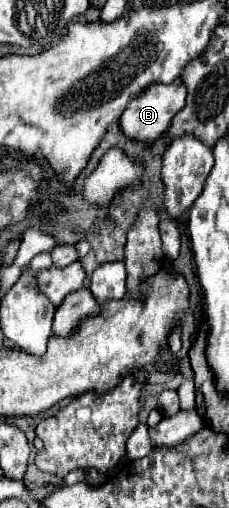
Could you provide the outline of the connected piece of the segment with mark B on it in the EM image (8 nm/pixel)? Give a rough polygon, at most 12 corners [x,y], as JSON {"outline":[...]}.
{"outline":[[180,82],[152,84],[118,118],[126,138],[154,142],[186,104]]}

